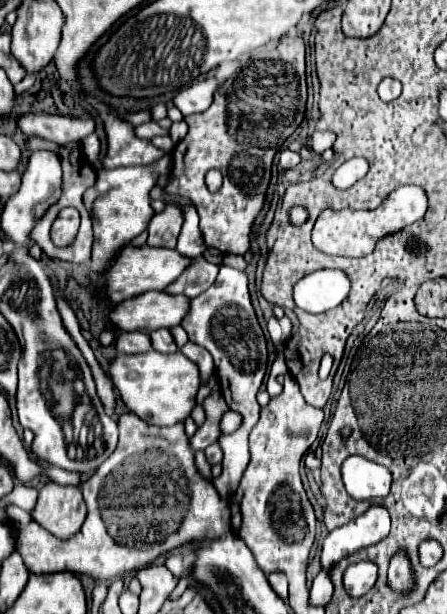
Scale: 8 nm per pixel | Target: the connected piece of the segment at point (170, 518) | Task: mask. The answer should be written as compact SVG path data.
M128 413L118 417L118 425L120 441L116 451L82 485L82 495L88 505L88 517L82 529L66 541L50 535L36 521L30 521L24 529L20 529L16 537L16 549L20 551L24 565L32 575L72 571L86 573L96 581L112 581L122 577L122 573L138 569L138 565L152 563L160 555L166 555L180 545L212 541L230 531L228 505L220 499L216 487L212 487L212 483L198 473L194 451L182 423L176 427L154 427L142 421L138 415Z

